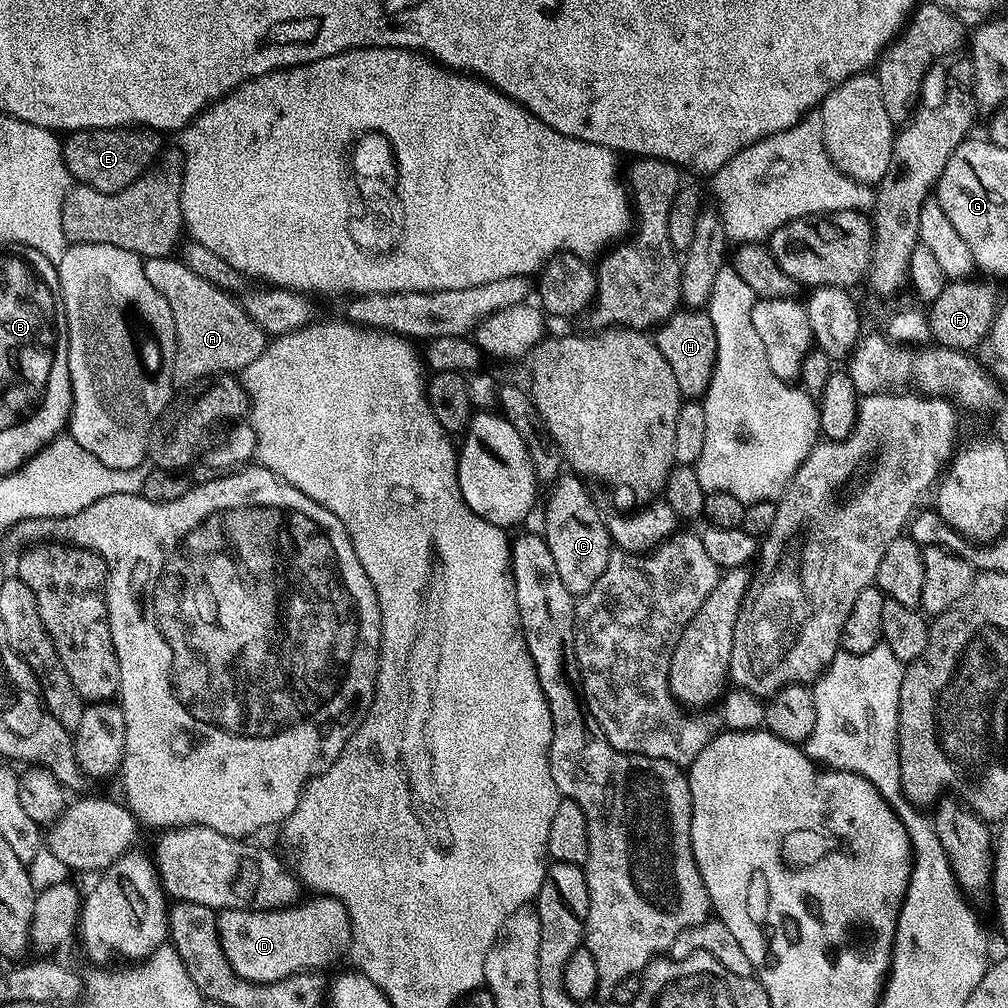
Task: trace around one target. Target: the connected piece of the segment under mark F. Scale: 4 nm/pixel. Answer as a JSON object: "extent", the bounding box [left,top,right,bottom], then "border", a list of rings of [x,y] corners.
{"extent":[927,279,998,354],"border":[[[953,279],[948,282],[927,309],[928,331],[937,345],[957,348],[959,352],[968,354],[979,349],[988,337],[996,317],[998,299],[996,300],[996,292],[990,285],[974,279]]]}

